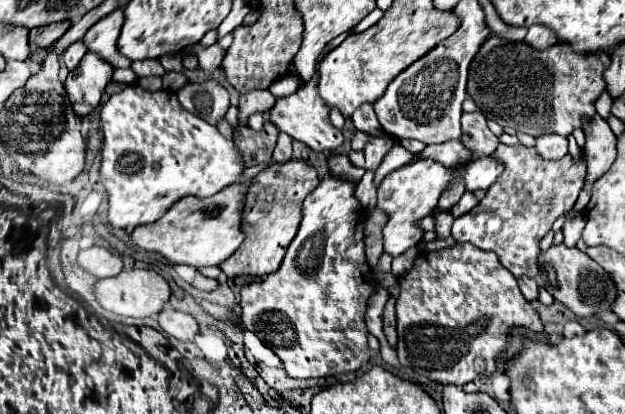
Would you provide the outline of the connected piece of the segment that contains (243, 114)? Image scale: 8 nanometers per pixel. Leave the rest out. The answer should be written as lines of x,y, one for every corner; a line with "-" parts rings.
255,90
243,94
239,98
239,126
247,126
247,120
253,112
268,112
275,100
269,90

